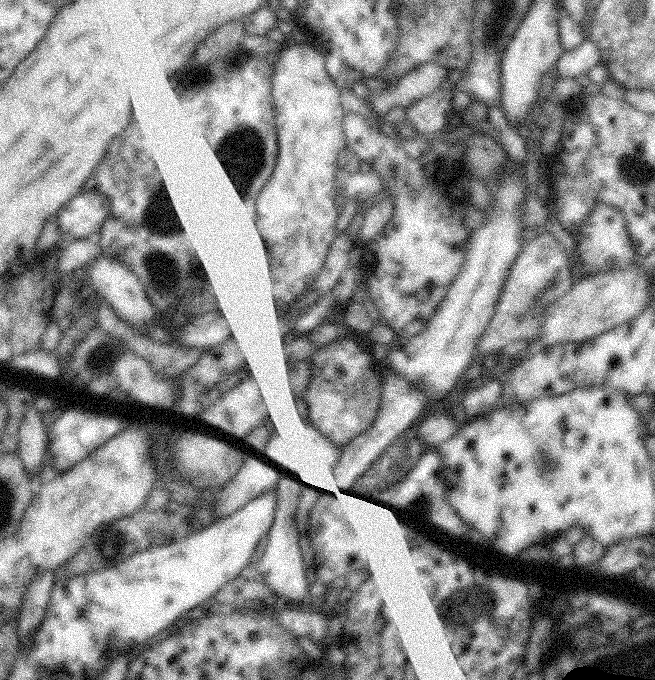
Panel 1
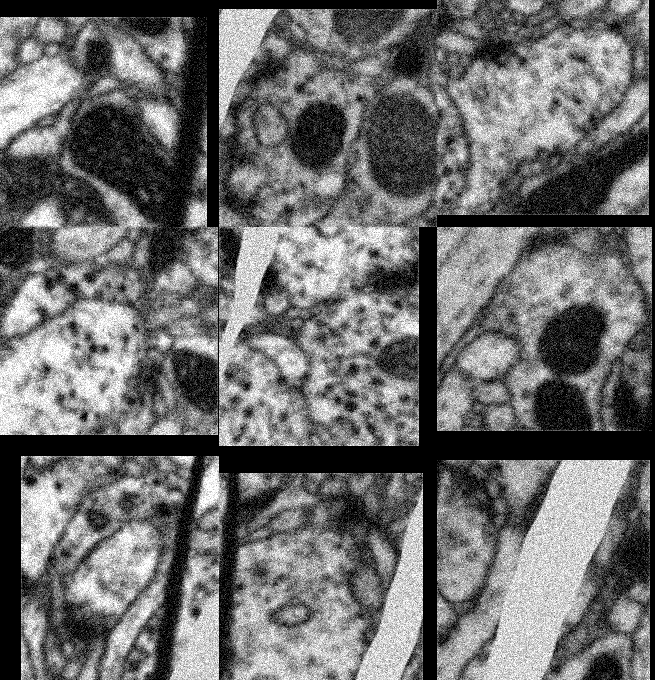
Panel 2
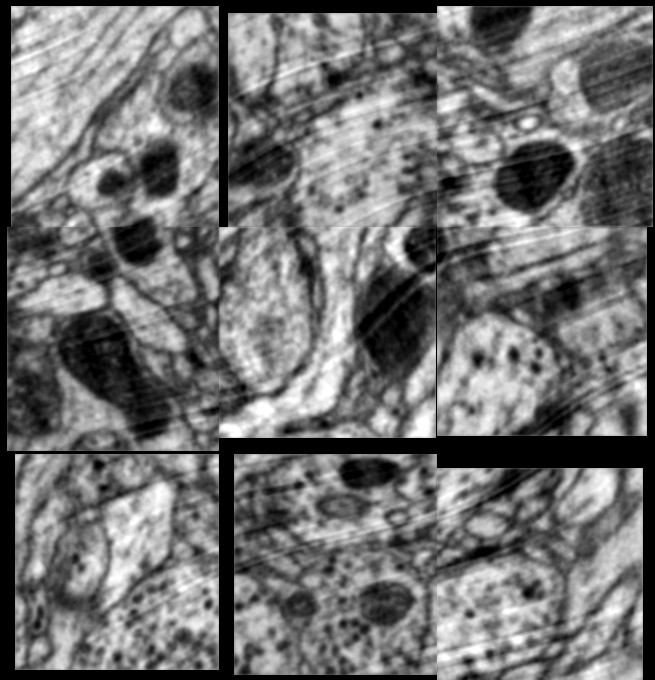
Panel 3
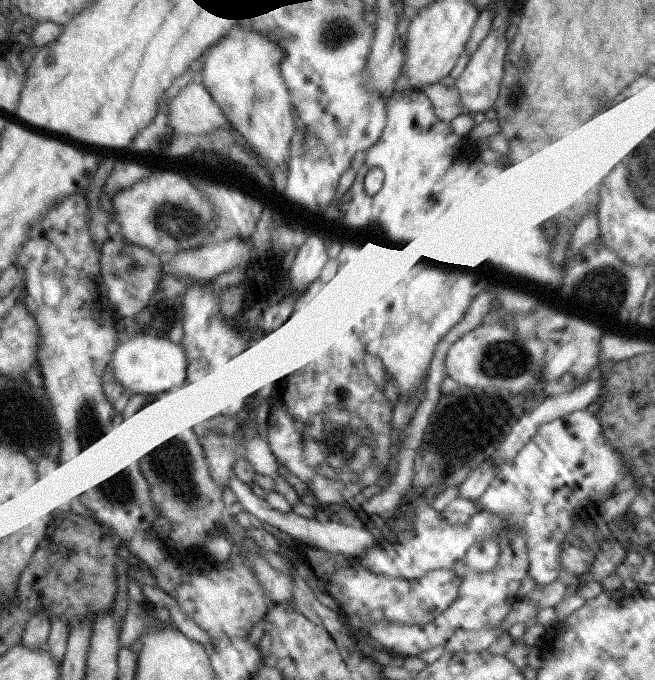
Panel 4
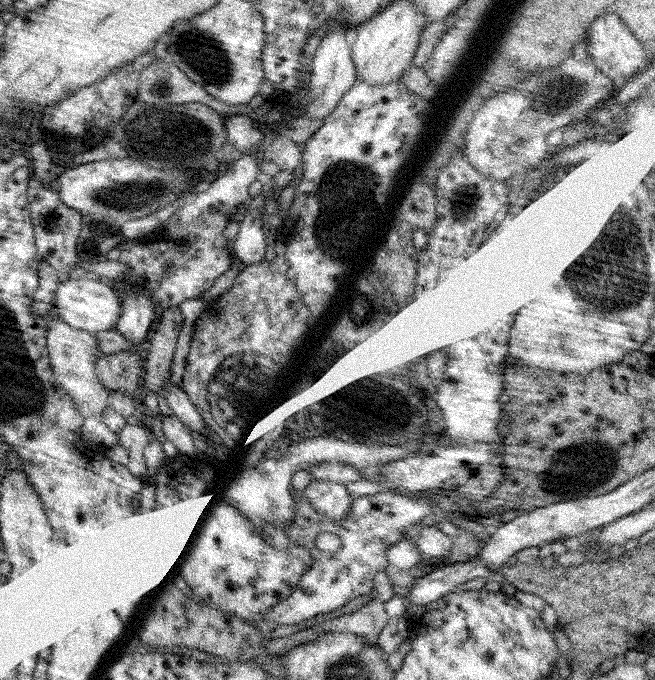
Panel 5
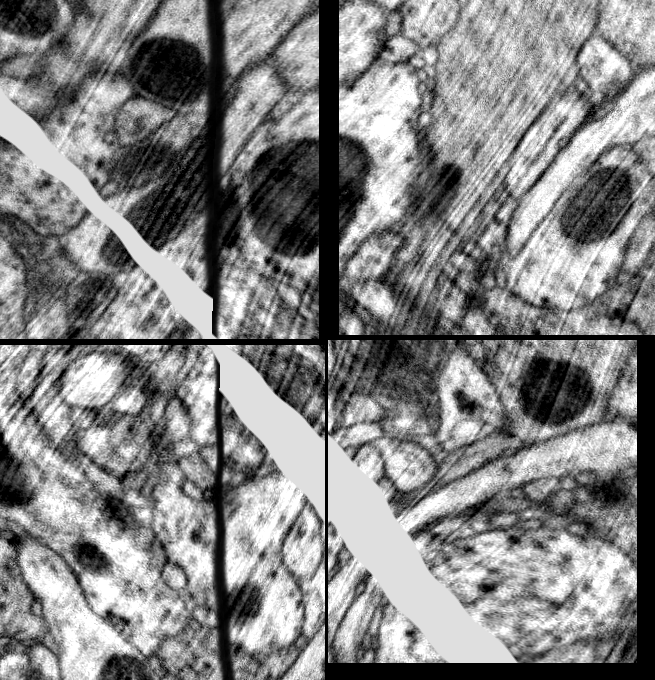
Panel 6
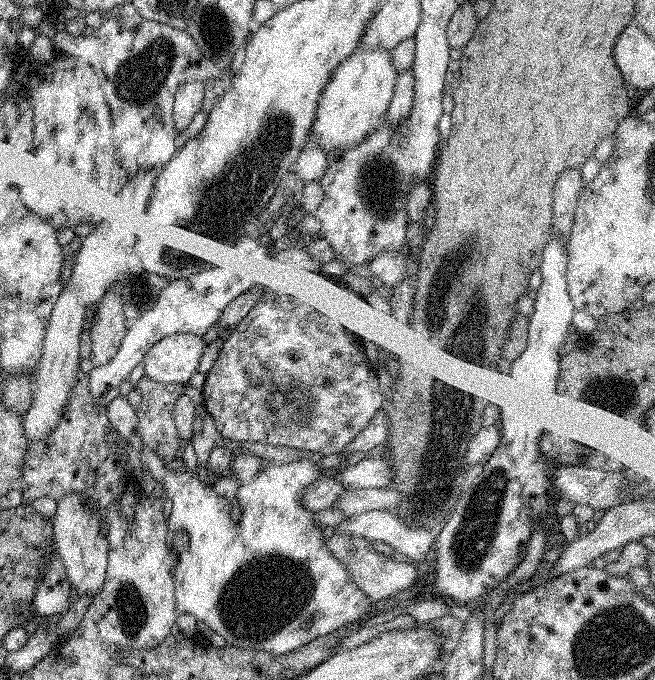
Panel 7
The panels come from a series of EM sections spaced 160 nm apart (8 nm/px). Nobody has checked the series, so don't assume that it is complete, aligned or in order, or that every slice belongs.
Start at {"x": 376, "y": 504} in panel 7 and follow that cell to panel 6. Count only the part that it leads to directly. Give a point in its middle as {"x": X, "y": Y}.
{"x": 405, "y": 463}

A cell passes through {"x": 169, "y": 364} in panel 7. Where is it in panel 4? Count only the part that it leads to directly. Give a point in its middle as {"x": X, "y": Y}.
{"x": 149, "y": 364}

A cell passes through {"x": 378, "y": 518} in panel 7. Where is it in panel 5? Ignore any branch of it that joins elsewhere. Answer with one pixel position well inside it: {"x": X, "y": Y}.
{"x": 328, "y": 498}

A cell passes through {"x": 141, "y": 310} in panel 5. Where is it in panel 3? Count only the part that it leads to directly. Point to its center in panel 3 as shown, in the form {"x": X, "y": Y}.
{"x": 170, "y": 166}

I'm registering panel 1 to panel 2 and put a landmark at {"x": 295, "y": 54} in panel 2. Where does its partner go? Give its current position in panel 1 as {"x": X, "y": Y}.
{"x": 602, "y": 100}

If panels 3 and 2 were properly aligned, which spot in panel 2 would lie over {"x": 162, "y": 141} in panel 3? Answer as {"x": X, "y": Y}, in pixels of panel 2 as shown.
{"x": 570, "y": 318}

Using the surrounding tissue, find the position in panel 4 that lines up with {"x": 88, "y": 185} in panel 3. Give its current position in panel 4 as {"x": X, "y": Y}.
{"x": 130, "y": 220}

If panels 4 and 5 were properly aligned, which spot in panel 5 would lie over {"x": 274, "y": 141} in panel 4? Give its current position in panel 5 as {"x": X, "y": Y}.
{"x": 238, "y": 106}

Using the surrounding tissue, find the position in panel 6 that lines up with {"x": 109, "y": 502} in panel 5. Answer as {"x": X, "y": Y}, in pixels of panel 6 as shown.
{"x": 145, "y": 576}

